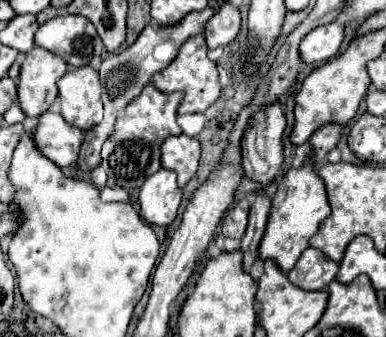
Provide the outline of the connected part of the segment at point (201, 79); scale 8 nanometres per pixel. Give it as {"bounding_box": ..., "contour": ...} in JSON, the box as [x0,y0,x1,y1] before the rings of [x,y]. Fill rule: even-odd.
{"bounding_box":[153,34,221,114],"contour":[[[203,34],[191,36],[183,44],[183,48],[179,50],[177,58],[163,72],[157,72],[153,76],[153,84],[155,84],[157,90],[163,90],[163,92],[177,92],[177,90],[181,90],[185,94],[185,98],[183,98],[183,102],[179,106],[179,114],[205,112],[219,98],[221,84],[219,84],[217,64],[207,58],[207,44],[205,44]]]}

